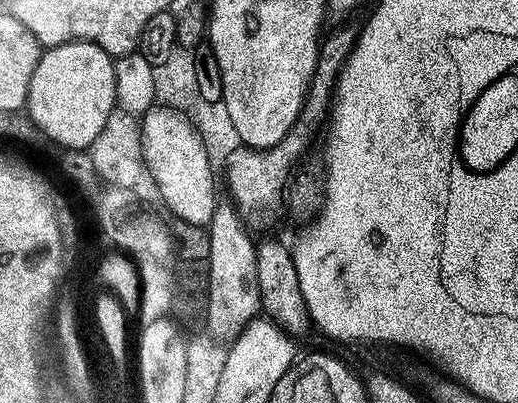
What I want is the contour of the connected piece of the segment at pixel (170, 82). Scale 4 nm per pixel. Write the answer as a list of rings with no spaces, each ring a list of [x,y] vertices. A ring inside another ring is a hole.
[[[183,44],[176,45],[173,55],[159,66],[154,67],[155,101],[158,105],[181,111],[197,128],[202,142],[205,144],[206,155],[209,156],[211,170],[222,171],[229,156],[242,147],[237,127],[229,115],[229,110],[223,102],[206,100],[201,95],[197,83],[195,53],[192,47],[185,48]]]

